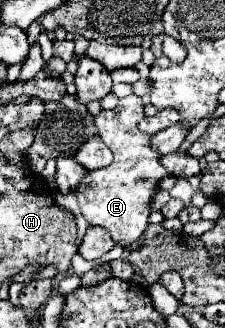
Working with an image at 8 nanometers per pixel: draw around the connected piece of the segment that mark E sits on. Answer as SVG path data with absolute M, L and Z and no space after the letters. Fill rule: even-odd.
M129 95L119 101L111 111L101 111L95 117L101 141L111 149L113 163L107 169L91 171L85 175L83 185L77 189L77 201L81 215L89 225L105 227L117 245L131 245L141 237L149 225L151 199L157 191L157 185L167 177L167 169L159 165L159 155L149 145L149 135L137 129L137 123L143 119L143 101L137 95Z

